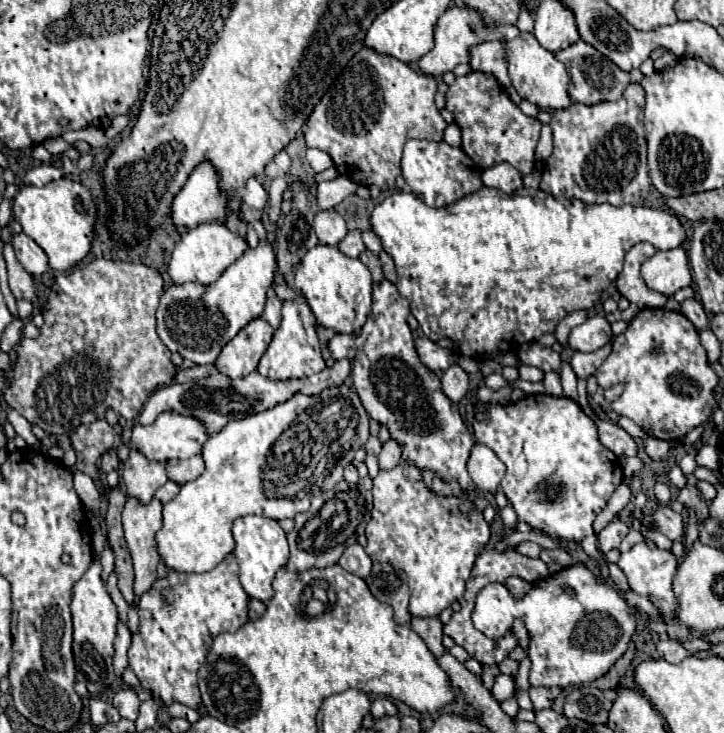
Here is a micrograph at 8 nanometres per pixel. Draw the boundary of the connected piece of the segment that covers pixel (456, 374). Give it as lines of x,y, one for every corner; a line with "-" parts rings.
450,365
444,375
442,375
442,391
444,395
452,401
452,403
458,403
466,391
468,391
468,375
464,373
464,369
460,365

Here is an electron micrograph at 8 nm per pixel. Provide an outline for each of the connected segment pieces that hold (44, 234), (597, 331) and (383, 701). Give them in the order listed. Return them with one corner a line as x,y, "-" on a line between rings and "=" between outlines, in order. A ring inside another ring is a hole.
62,177
46,183
44,187
22,187
12,201
14,219
22,225
22,231
32,237
48,255
48,265
54,271
66,271
80,263
90,251
96,203
90,191
74,179
=
588,317
582,325
574,327
568,337
572,351
596,351
612,339
610,323
604,317
=
378,697
374,703
372,703
372,709
370,709
372,717
384,717
384,715
398,715
398,709
396,705
386,699
386,697

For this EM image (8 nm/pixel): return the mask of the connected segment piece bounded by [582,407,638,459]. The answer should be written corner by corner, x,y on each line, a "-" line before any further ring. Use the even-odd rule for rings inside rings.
586,407
586,409
582,409
582,411
594,421
600,443
602,443
606,449
614,451
614,455
616,455
618,459
622,459
622,457
634,457
634,455
636,455
638,445
636,445
636,441
634,441
624,429
620,429
620,427
618,427
616,423
612,423
612,421
600,419
590,407

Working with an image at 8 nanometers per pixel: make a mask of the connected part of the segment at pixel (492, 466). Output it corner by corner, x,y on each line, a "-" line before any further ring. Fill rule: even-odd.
480,443
474,445
468,459
468,473
480,491
494,493
504,479
504,471
504,463
494,455
492,449

